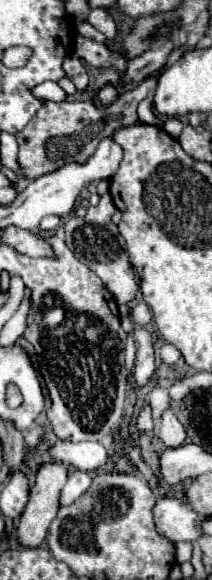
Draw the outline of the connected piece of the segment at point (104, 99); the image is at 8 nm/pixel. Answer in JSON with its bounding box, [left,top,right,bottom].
[97,83,119,107]

